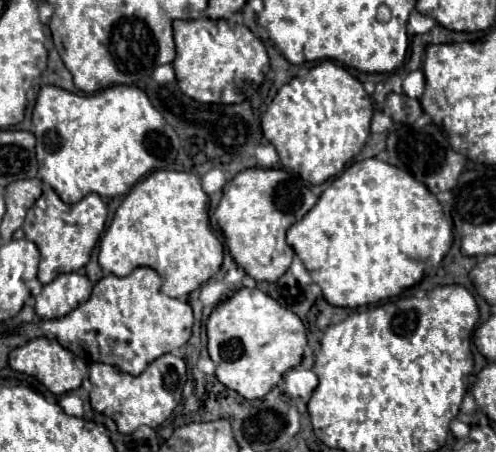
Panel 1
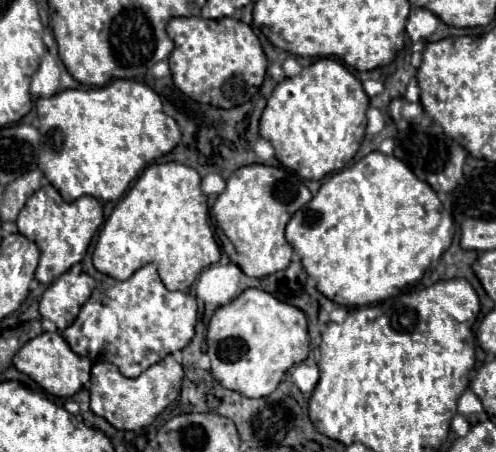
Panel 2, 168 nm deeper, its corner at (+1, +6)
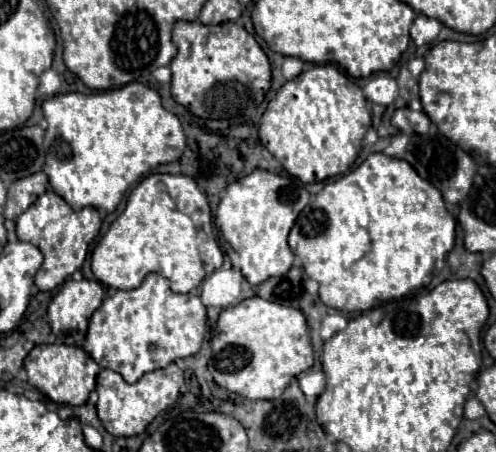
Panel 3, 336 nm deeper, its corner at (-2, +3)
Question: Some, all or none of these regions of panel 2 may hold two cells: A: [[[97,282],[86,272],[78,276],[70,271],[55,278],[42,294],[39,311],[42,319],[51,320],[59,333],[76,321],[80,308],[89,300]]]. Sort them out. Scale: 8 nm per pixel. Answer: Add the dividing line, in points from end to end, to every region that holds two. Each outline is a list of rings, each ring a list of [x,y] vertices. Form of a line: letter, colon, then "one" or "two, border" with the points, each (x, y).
A: one

